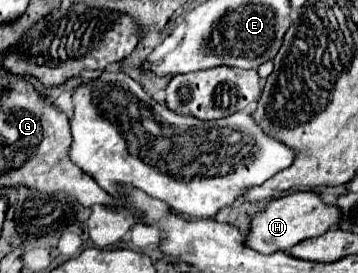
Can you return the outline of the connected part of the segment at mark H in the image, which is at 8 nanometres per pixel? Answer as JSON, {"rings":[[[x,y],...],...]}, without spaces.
{"rings":[[[298,191],[292,195],[284,195],[280,199],[272,199],[260,213],[256,213],[250,221],[250,231],[246,235],[246,247],[258,253],[276,253],[288,251],[296,243],[318,237],[338,225],[338,209],[334,205],[322,203],[320,195],[312,191]]]}

